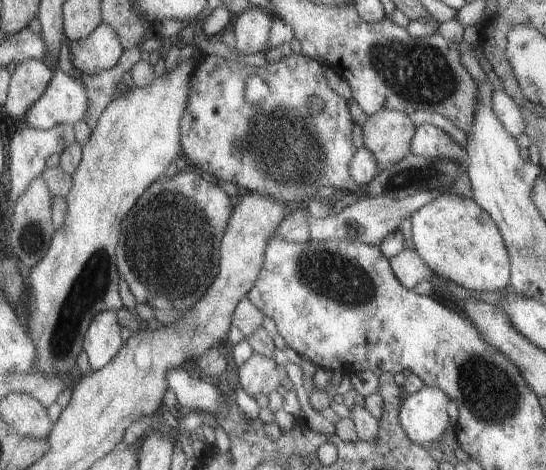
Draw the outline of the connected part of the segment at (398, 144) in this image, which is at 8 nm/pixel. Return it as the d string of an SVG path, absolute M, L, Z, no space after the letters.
M384 108L370 114L361 126L364 149L368 149L376 161L378 172L388 169L409 154L409 141L414 133L414 125L405 113Z

